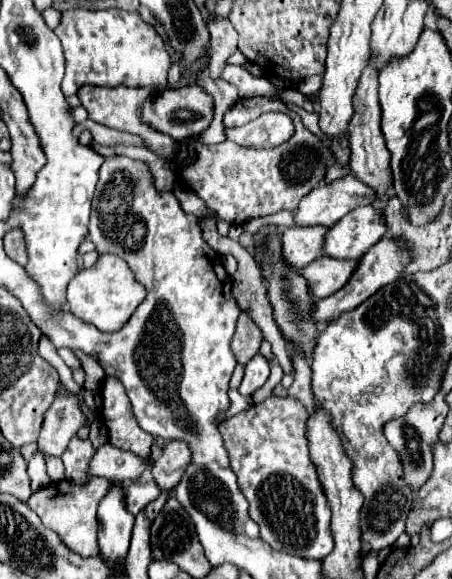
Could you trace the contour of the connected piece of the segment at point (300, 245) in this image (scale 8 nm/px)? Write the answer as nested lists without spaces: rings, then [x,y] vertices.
[[[312,225],[312,229],[284,229],[282,231],[282,251],[288,265],[294,269],[304,269],[316,257],[320,257],[320,245],[324,245],[324,233],[328,229],[320,229]]]

